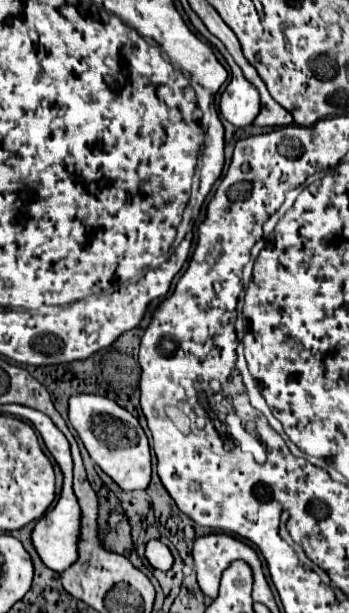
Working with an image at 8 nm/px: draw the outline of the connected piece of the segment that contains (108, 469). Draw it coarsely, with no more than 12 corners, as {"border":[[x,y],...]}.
{"border":[[79,394],[69,420],[123,490],[151,480],[149,440],[115,400]]}

